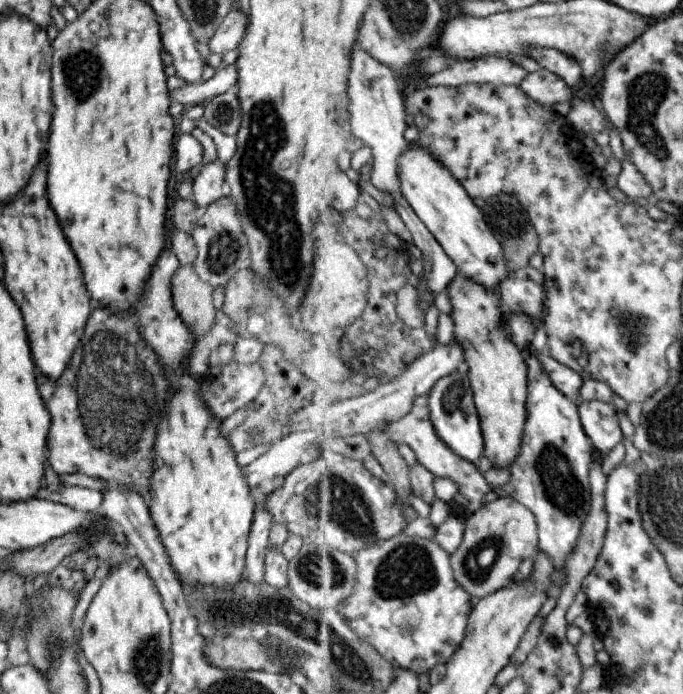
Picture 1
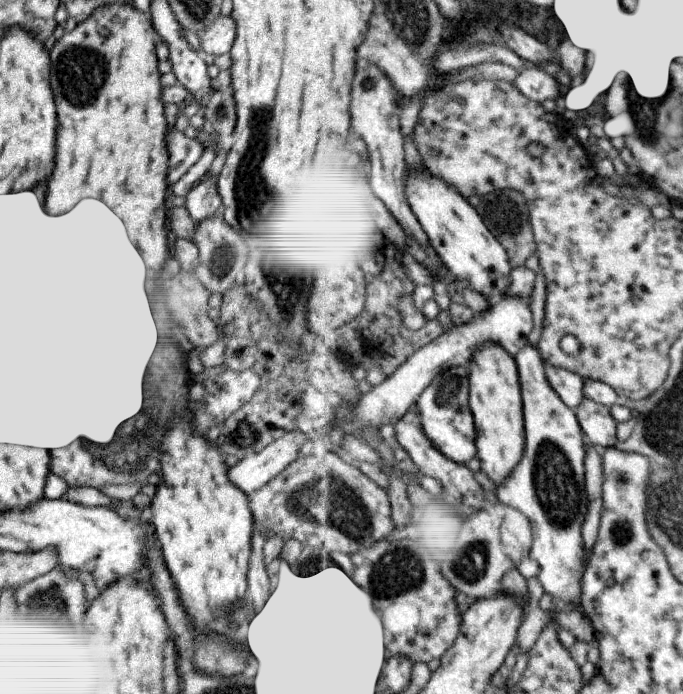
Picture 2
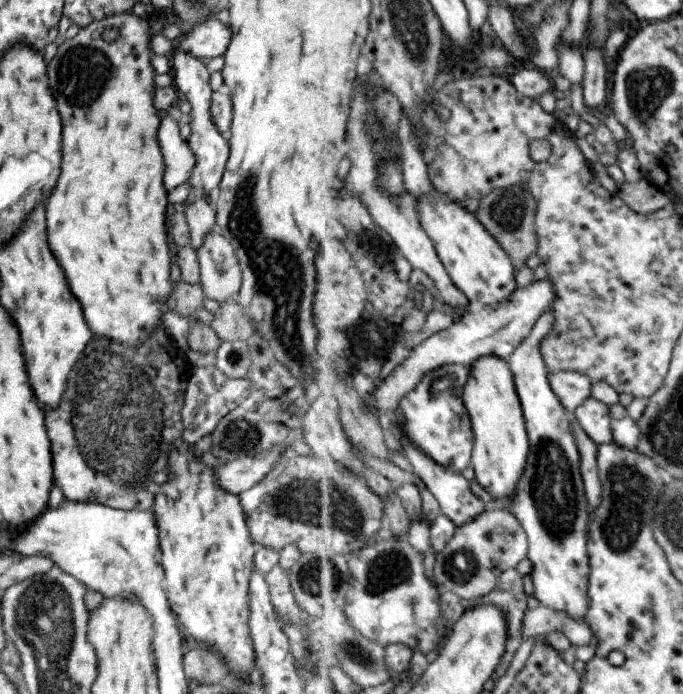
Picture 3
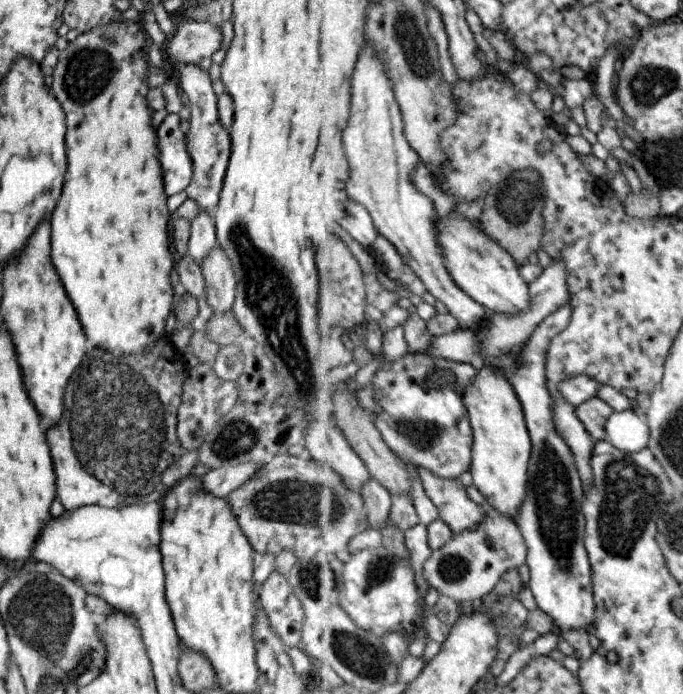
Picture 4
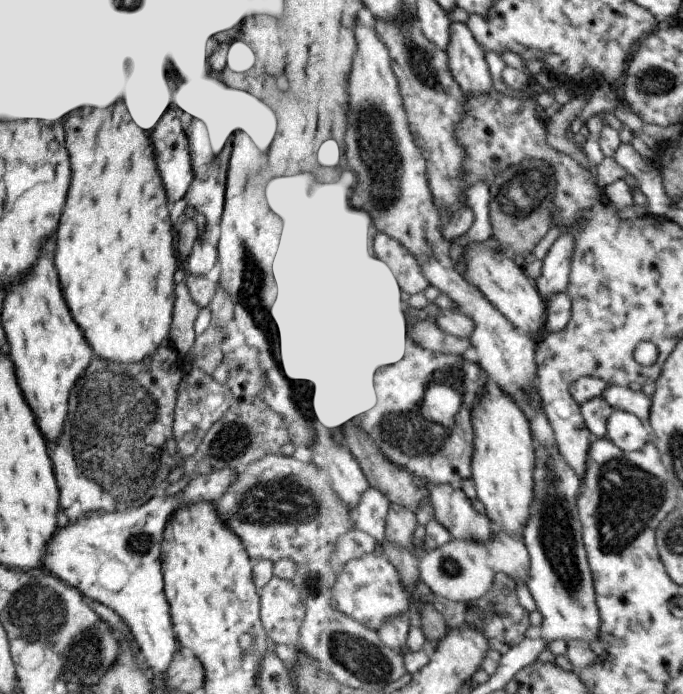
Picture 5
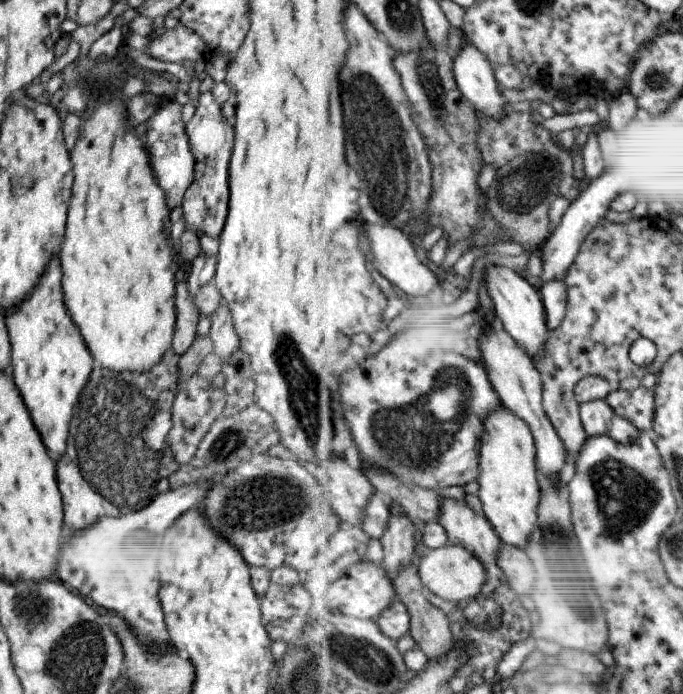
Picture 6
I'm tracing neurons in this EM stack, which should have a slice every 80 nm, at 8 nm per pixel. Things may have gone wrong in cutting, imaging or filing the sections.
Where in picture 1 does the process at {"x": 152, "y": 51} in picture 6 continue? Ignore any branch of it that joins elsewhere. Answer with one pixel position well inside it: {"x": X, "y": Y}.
{"x": 227, "y": 36}

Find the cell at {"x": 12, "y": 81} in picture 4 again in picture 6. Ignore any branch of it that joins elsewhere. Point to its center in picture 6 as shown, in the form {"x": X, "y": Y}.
{"x": 13, "y": 237}

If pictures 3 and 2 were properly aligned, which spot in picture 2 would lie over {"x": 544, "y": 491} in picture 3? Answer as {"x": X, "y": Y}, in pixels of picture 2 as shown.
{"x": 544, "y": 491}

